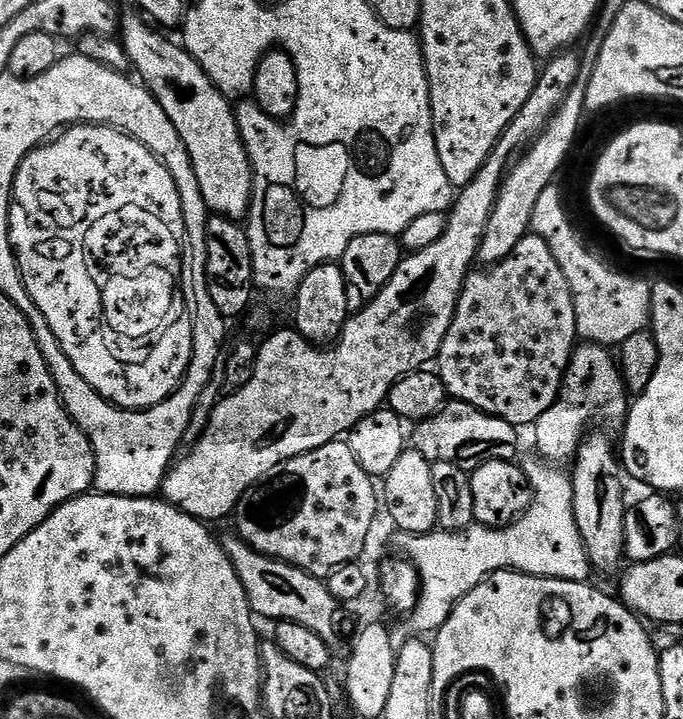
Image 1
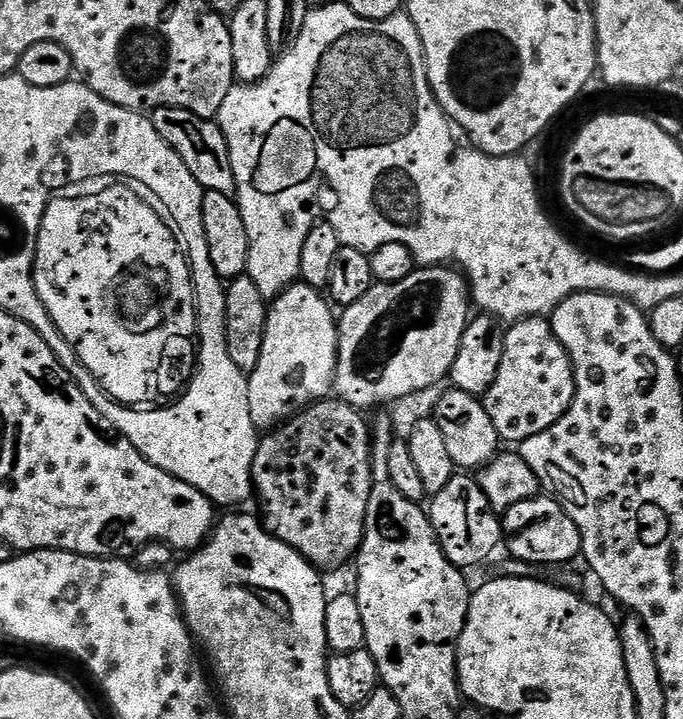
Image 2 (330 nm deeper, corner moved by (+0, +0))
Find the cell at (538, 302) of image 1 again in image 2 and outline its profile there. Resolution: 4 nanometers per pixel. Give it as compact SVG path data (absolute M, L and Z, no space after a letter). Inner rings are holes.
M531 316L515 321L512 329L504 332L502 366L498 366L498 378L488 387L482 399L494 430L498 430L501 441L518 446L534 434L542 434L570 406L576 393L576 375L566 350L552 329L551 319Z

